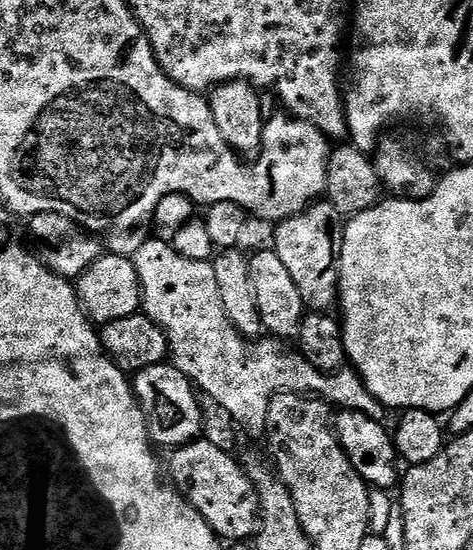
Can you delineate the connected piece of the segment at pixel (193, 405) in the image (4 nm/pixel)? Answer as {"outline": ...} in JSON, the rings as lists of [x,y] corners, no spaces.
{"outline":[[[164,361],[149,365],[149,369],[134,372],[133,386],[135,399],[147,419],[147,434],[152,444],[159,446],[160,443],[161,446],[167,447],[166,449],[174,449],[194,443],[204,434],[202,407],[199,404],[200,392],[174,363]]]}

